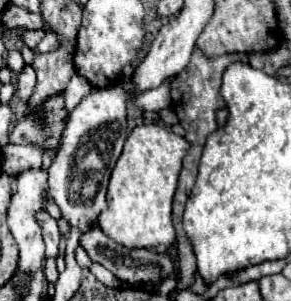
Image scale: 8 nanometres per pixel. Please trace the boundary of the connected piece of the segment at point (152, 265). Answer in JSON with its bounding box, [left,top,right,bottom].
[81,227,173,285]

